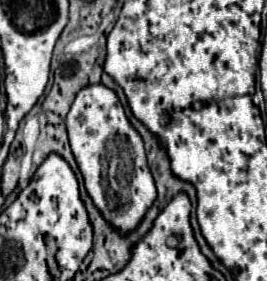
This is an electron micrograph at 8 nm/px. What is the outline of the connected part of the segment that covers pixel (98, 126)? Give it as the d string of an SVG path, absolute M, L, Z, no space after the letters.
M101 83L83 87L67 113L69 143L83 173L85 189L103 217L117 229L131 231L155 201L155 183L147 167L143 139L125 115L117 93Z

